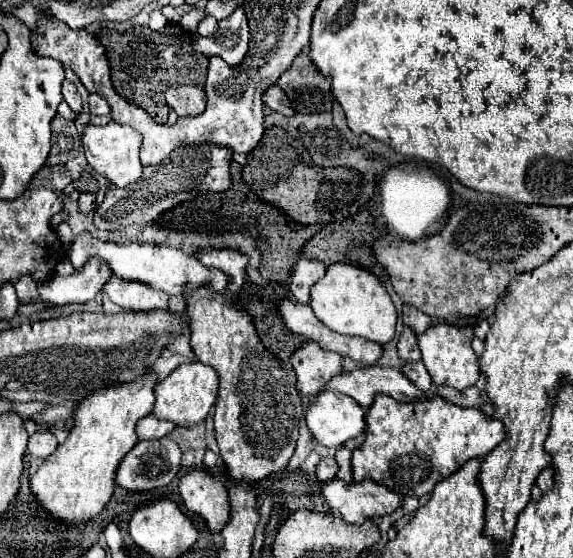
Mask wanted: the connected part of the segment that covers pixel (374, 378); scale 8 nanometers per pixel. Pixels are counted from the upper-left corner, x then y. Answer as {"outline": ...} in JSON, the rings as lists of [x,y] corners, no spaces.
{"outline":[[[379,365],[355,369],[351,373],[343,371],[337,377],[333,377],[333,381],[329,381],[327,387],[353,397],[365,411],[369,409],[375,395],[379,393],[389,395],[403,403],[419,401],[427,397],[427,393],[417,389],[401,371],[393,367],[379,367]]]}

